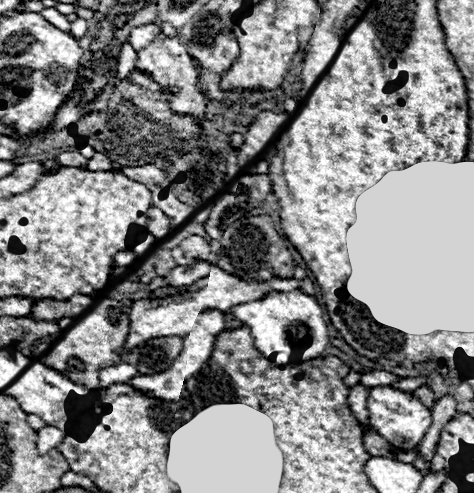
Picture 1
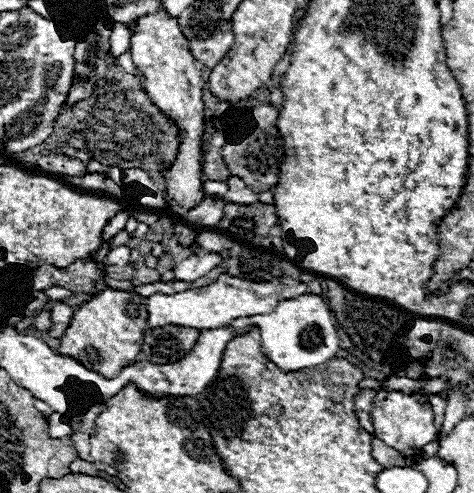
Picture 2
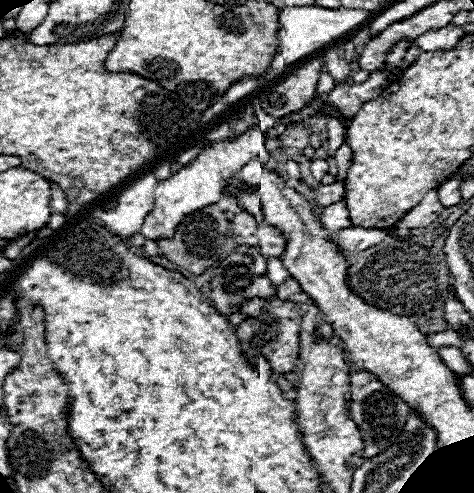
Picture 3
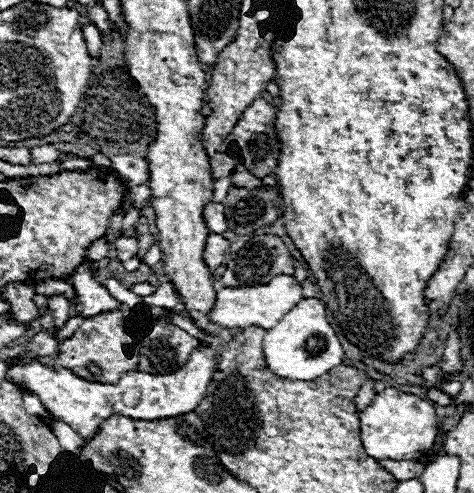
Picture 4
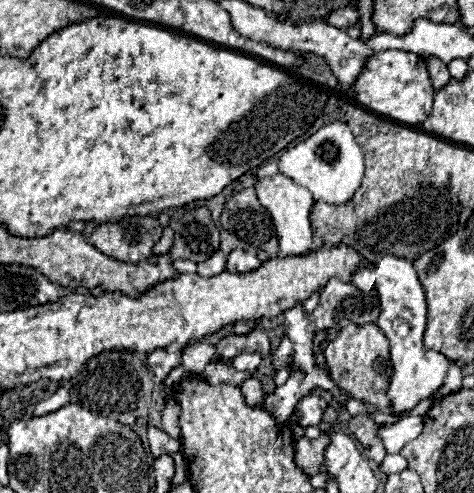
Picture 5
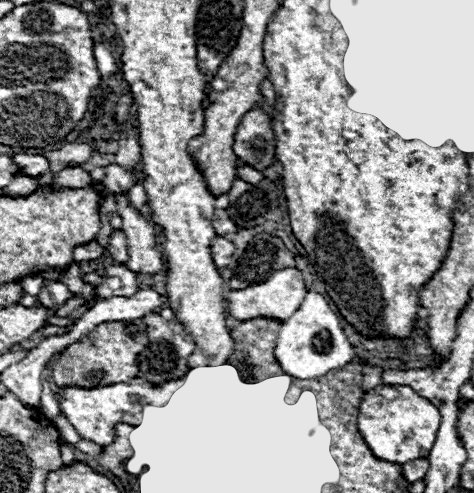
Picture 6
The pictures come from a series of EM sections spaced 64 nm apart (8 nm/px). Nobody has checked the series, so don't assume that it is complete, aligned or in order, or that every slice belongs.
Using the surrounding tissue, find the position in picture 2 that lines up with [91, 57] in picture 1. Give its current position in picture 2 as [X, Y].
[84, 51]

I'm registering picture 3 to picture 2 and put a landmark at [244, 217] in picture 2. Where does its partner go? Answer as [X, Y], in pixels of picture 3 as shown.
[240, 287]

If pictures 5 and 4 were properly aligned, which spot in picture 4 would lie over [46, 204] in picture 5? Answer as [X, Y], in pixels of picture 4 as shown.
[296, 62]

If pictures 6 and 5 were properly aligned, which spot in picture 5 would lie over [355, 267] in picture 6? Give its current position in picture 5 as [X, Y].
[247, 123]

